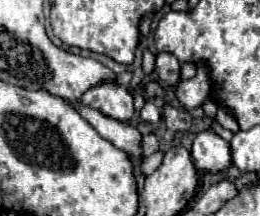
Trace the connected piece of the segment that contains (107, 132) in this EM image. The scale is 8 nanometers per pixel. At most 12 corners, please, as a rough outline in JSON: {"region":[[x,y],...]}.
{"region":[[88,105],[78,113],[110,143],[138,157],[142,135]]}

